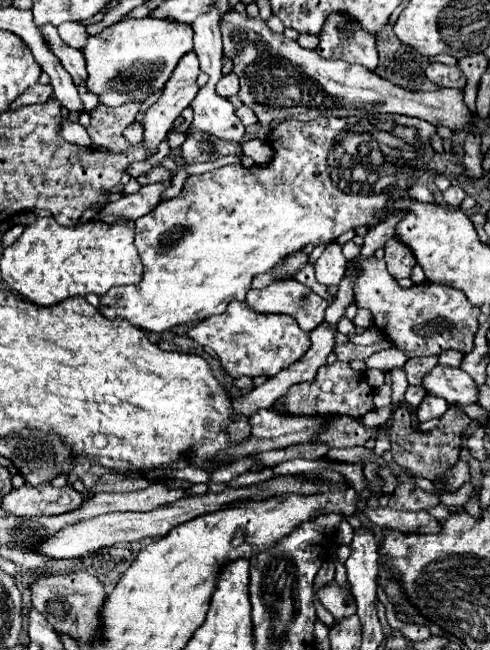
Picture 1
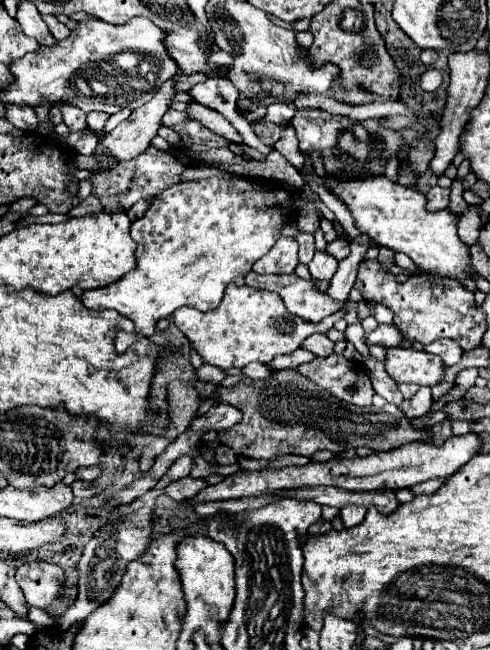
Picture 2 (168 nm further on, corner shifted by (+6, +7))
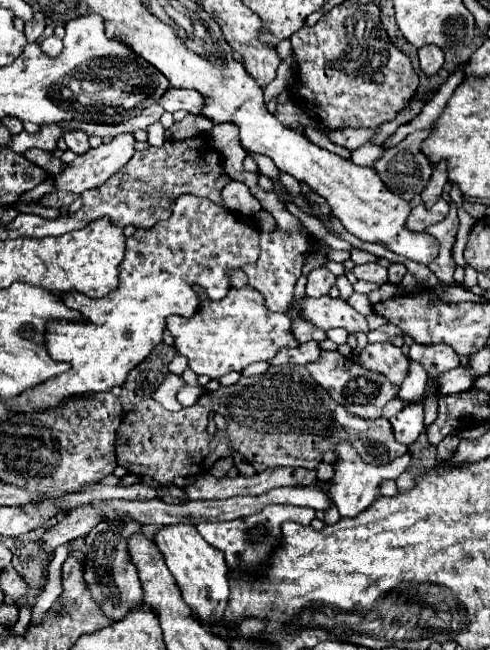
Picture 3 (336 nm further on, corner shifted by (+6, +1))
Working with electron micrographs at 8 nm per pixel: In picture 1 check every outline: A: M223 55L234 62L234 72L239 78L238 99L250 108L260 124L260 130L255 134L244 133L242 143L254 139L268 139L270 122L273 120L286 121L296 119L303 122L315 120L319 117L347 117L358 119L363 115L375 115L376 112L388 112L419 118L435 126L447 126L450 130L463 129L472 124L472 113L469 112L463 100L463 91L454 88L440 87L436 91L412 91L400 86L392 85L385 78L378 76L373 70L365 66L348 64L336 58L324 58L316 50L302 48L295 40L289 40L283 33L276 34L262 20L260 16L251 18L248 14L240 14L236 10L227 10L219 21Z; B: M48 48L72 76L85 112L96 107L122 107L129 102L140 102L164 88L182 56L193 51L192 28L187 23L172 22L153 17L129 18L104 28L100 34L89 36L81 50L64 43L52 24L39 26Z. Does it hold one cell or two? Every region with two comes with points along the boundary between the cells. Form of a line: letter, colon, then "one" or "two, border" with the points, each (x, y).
A: one
B: two, border (81, 50), (87, 74), (86, 88), (98, 97), (100, 105)

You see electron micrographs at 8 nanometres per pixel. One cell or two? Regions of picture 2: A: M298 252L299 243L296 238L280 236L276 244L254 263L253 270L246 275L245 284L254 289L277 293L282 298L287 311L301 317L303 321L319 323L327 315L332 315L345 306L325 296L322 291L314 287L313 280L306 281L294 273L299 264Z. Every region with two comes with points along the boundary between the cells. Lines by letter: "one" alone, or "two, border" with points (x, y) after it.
A: two, border (252, 270), (259, 274), (293, 273)

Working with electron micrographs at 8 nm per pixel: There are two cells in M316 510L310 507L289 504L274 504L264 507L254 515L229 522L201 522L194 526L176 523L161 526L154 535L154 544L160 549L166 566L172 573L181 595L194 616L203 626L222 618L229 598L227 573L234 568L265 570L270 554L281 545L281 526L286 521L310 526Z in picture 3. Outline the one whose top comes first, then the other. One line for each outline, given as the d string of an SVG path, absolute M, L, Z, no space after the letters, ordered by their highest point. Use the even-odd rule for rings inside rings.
M274 504L264 507L254 515L229 522L201 522L196 525L198 533L205 541L224 553L229 570L244 568L247 570L265 570L270 554L281 545L281 526L286 521L294 521L300 525L310 526L316 517L316 510L310 507L289 504Z
M187 523L161 526L154 535L153 543L164 556L166 566L176 579L184 601L193 609L194 616L197 616L205 627L221 619L230 593L227 578L229 568L224 553L208 544L198 533L196 526Z

